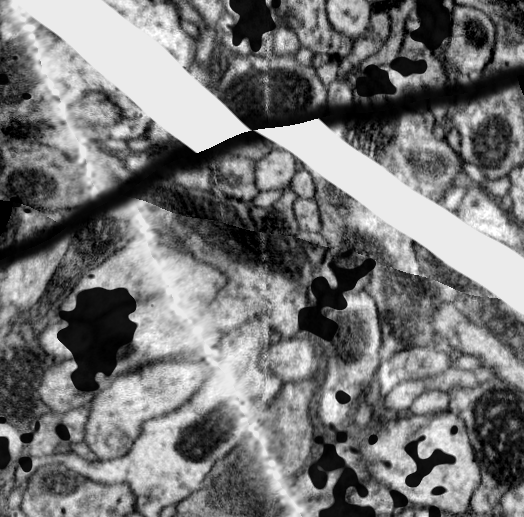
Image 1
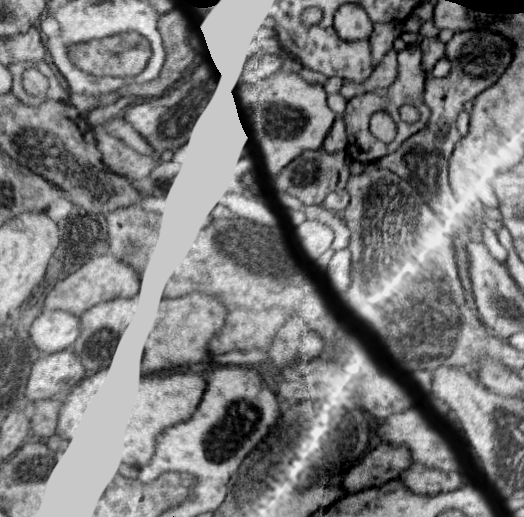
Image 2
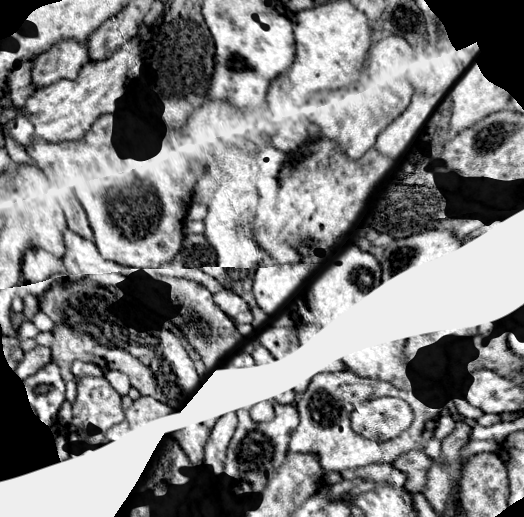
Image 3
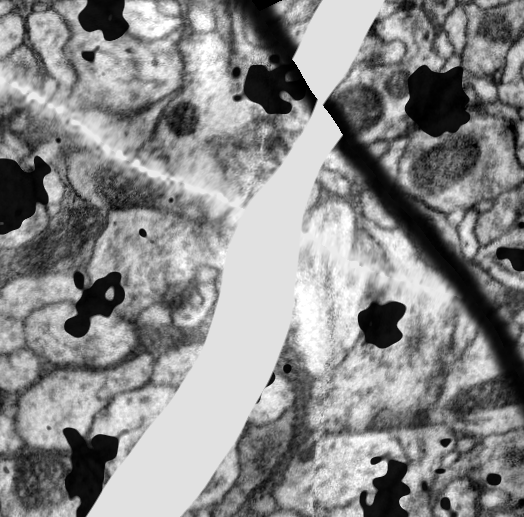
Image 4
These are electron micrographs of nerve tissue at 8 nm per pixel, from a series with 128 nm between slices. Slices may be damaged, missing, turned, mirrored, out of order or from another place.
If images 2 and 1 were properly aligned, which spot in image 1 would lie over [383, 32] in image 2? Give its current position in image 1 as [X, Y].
[380, 3]

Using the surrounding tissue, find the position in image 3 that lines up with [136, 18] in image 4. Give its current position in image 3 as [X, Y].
[501, 397]

